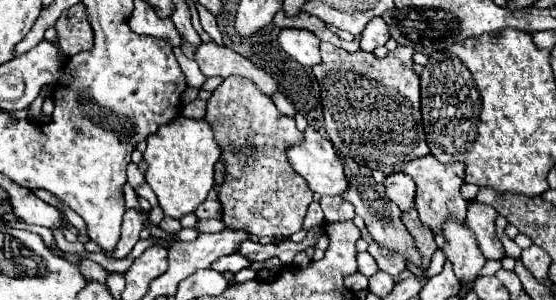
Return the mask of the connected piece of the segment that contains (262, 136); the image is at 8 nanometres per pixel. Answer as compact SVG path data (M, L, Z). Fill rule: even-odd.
M228 76L208 100L206 120L212 124L222 148L226 180L220 186L222 222L228 228L246 228L256 236L290 236L302 230L302 220L312 202L312 190L286 160L286 148L302 138L294 120L280 114L274 102L256 84L242 76Z

